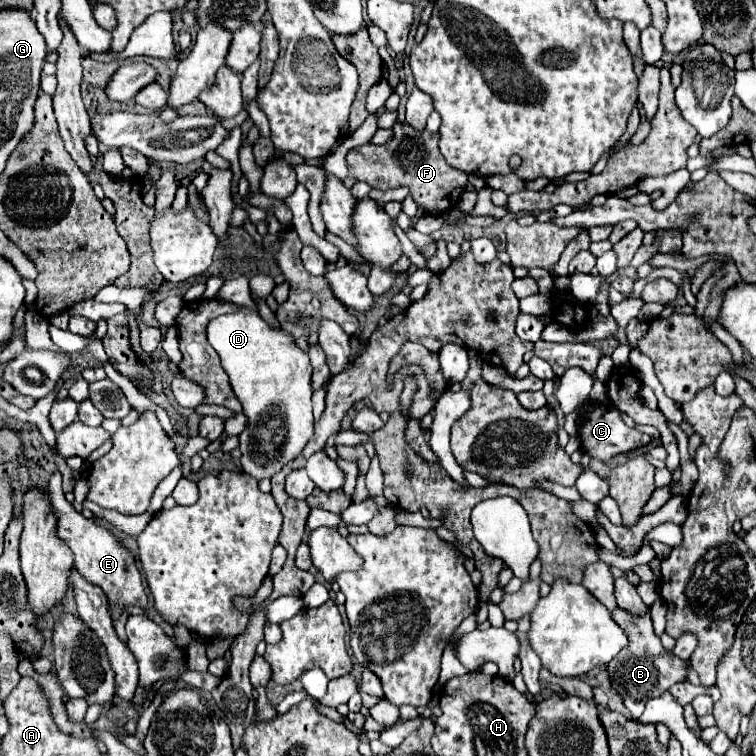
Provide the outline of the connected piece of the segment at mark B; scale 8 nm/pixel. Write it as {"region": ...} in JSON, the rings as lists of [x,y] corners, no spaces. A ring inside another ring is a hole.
{"region":[[[617,608],[613,612],[613,620],[629,636],[629,644],[605,668],[609,672],[609,680],[611,680],[613,688],[623,698],[623,702],[625,702],[627,710],[631,712],[631,716],[639,718],[641,712],[645,710],[645,704],[653,696],[659,696],[661,692],[669,690],[677,680],[687,678],[685,662],[681,658],[677,658],[673,652],[669,652],[661,646],[659,636],[655,636],[655,632],[653,632],[653,624],[651,624],[649,614],[647,616],[633,616],[633,614]]]}

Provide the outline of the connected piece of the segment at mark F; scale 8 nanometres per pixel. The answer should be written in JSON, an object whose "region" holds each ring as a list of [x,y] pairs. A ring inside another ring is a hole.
{"region":[[[397,122],[393,130],[395,130],[395,138],[383,146],[363,144],[349,150],[347,154],[349,176],[363,180],[377,190],[407,186],[415,202],[423,206],[425,212],[429,214],[443,214],[445,210],[451,210],[453,192],[457,190],[457,198],[463,194],[467,184],[467,174],[451,168],[445,162],[445,158],[437,148],[439,134],[431,134],[427,130],[417,132],[409,124],[401,124],[401,122]]]}

